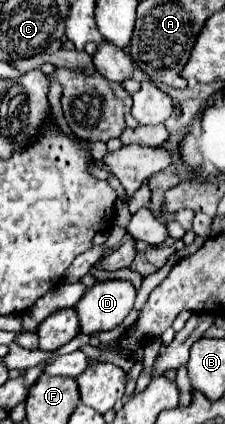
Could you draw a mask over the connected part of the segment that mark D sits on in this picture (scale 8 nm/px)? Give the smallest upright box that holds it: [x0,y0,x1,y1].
[77,280,135,334]

